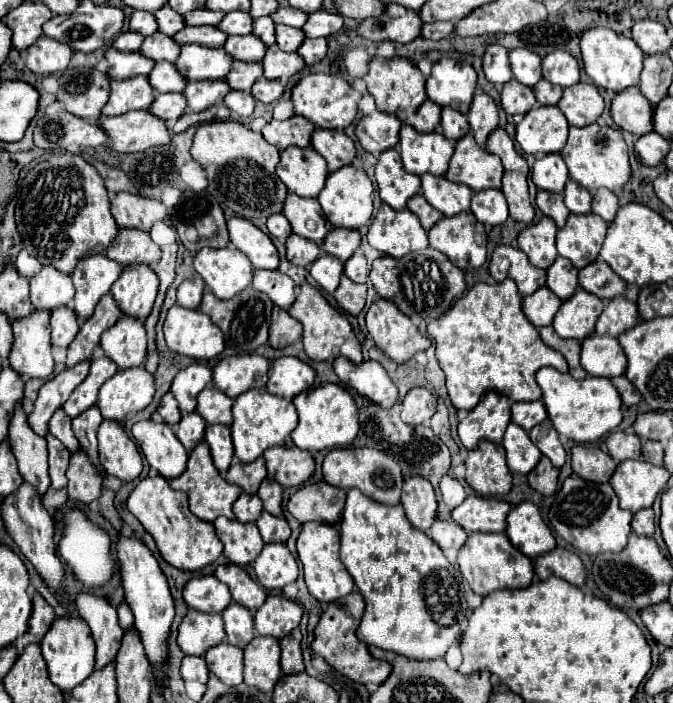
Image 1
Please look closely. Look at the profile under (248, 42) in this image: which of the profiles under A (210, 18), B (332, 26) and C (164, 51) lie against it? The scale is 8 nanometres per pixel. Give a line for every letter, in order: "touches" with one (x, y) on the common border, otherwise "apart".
A: apart
B: apart
C: apart

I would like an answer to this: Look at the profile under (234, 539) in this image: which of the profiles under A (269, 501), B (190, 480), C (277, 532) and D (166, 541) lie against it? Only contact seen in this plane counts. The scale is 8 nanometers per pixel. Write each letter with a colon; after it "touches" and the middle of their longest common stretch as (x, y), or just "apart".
A: apart
B: touches (223, 516)
C: touches (259, 533)
D: touches (217, 537)

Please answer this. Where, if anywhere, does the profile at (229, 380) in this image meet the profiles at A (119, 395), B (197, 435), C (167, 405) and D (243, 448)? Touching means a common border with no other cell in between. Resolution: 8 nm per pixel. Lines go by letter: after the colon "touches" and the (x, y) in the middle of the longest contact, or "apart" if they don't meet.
A: apart
B: apart
C: apart
D: touches (247, 391)

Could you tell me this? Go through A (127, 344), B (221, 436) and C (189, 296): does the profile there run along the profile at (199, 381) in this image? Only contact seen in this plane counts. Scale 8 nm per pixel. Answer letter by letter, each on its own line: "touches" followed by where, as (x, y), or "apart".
A: apart
B: apart
C: apart

